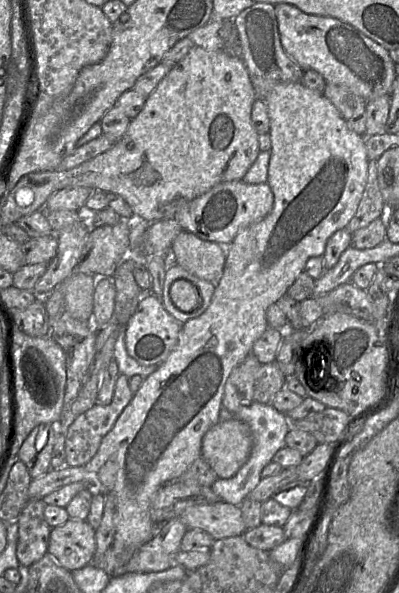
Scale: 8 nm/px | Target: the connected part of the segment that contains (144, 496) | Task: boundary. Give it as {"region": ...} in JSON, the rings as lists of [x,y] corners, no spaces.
{"region":[[[302,82],[281,83],[276,85],[264,99],[269,117],[268,134],[271,140],[270,159],[268,164],[267,184],[270,186],[274,195],[274,205],[270,213],[261,221],[254,223],[241,230],[229,246],[226,255],[226,262],[220,280],[216,288],[209,307],[197,318],[190,319],[183,323],[179,341],[175,349],[168,358],[158,366],[157,370],[146,377],[137,392],[134,393],[132,400],[122,411],[112,429],[105,435],[99,446],[97,453],[85,465],[72,467],[64,465],[58,469],[50,469],[43,476],[33,479],[28,489],[30,500],[42,499],[46,495],[60,489],[61,487],[75,482],[88,483],[93,490],[93,495],[113,495],[115,499],[114,525],[115,535],[111,545],[114,557],[120,557],[123,553],[131,551],[128,559],[137,552],[145,543],[150,541],[156,534],[160,524],[154,522],[150,516],[150,507],[157,491],[164,485],[176,481],[188,467],[200,456],[202,456],[202,441],[206,432],[216,425],[220,420],[222,399],[224,396],[226,382],[232,371],[241,364],[249,354],[256,340],[269,328],[266,319],[266,311],[270,305],[277,303],[279,299],[287,293],[288,288],[295,282],[297,277],[304,271],[306,262],[311,257],[323,256],[328,239],[338,230],[346,228],[349,221],[355,215],[360,200],[362,198],[366,183],[368,157],[365,145],[365,135],[360,135],[348,128],[345,120],[340,115],[337,108],[323,95],[323,93],[311,90],[303,85]]]}

